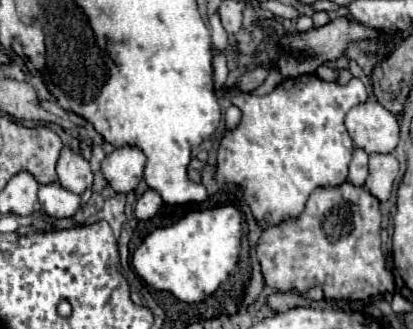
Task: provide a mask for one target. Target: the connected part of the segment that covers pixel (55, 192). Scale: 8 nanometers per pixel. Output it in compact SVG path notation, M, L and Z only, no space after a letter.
M60 183L40 185L38 199L42 209L56 219L74 217L74 213L80 209L80 195L64 189Z

